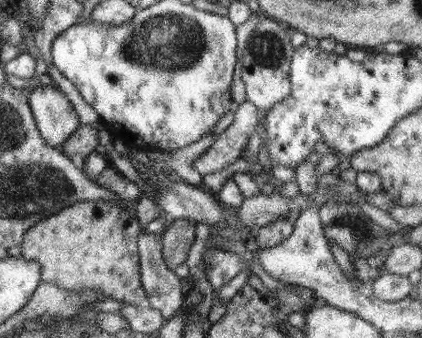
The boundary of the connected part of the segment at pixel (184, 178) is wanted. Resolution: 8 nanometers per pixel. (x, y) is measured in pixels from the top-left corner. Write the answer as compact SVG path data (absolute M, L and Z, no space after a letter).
M206 134L200 140L173 151L162 151L157 149L147 150L147 156L154 162L156 167L165 172L173 172L184 183L202 187L203 177L192 168L192 161L200 155L218 134Z

